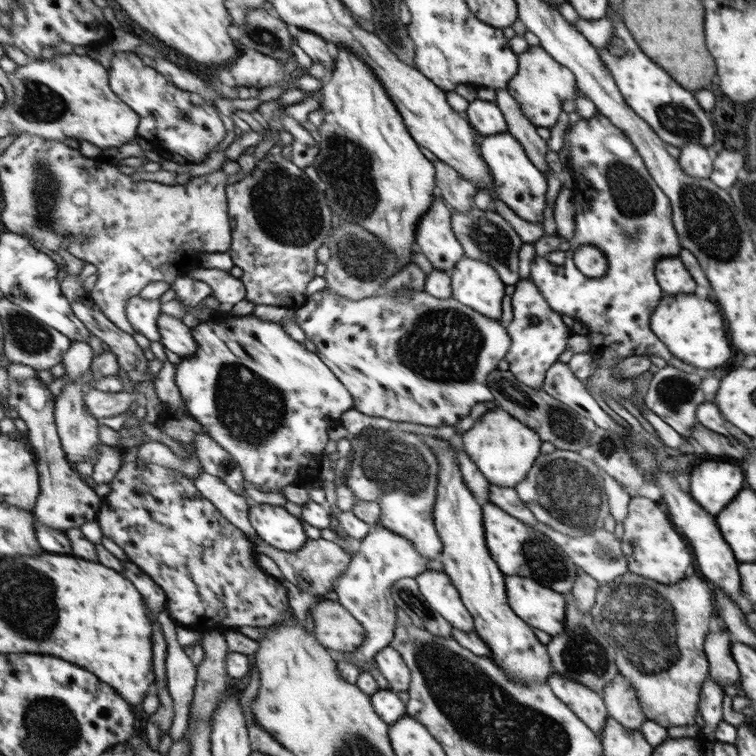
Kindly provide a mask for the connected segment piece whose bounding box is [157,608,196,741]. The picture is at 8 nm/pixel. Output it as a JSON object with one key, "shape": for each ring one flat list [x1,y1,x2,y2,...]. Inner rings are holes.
{"shape":[[165,608,159,611,157,622,161,624,161,631,166,642,166,657,164,658,166,686,173,700,174,710,172,723,167,732,175,741,180,740,186,732,189,703,191,703,196,683,196,667,176,641,175,622,169,617]]}

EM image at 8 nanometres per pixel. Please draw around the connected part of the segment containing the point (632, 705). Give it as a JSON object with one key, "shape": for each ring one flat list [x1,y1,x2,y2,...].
{"shape":[[615,675,605,688,601,689,601,697,608,707,609,716,616,719,621,726,629,730,640,730,647,716,641,710,635,690,627,678]]}

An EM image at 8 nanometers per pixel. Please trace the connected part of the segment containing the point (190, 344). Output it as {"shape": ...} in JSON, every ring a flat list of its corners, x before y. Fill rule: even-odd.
{"shape":[[160,313,156,318,156,326,160,333,159,343,179,358,191,357,196,352,198,344,193,331,183,325,181,320]]}

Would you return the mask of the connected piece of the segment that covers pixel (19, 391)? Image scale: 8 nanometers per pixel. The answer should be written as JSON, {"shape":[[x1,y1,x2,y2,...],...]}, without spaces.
{"shape":[[11,363,8,366,9,396,4,404,14,408,27,424,28,438,38,456,41,490,37,506,32,510,36,520,55,530,81,528,87,522,97,521,105,499,95,488,88,486,75,465,66,457,56,423,56,396,49,385,37,378,37,370,25,364]]}

